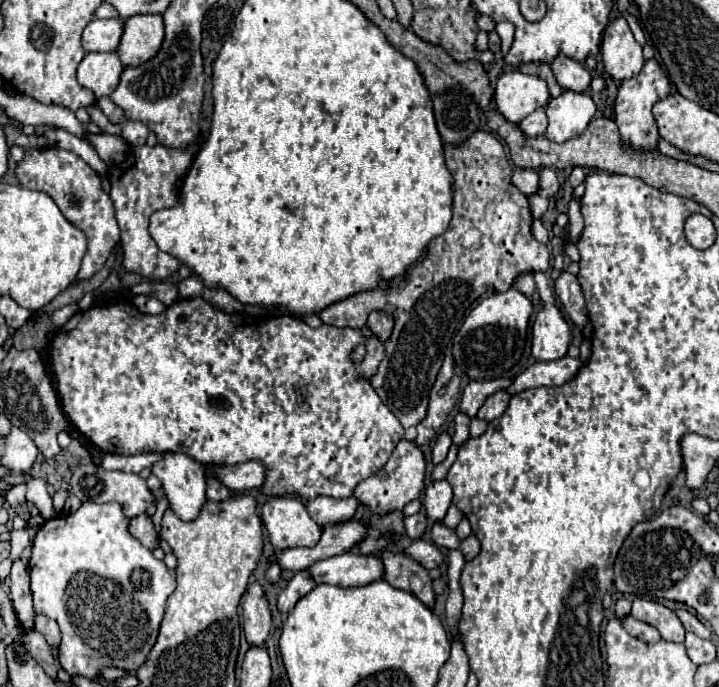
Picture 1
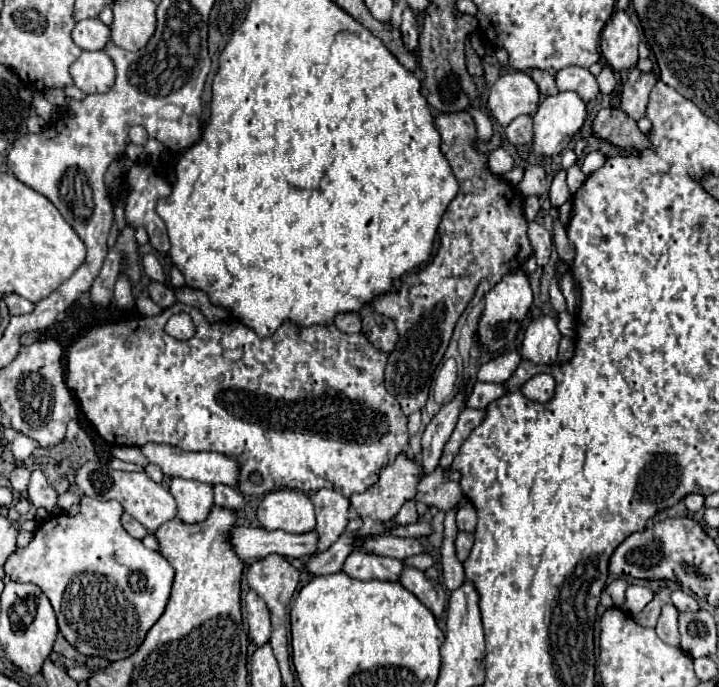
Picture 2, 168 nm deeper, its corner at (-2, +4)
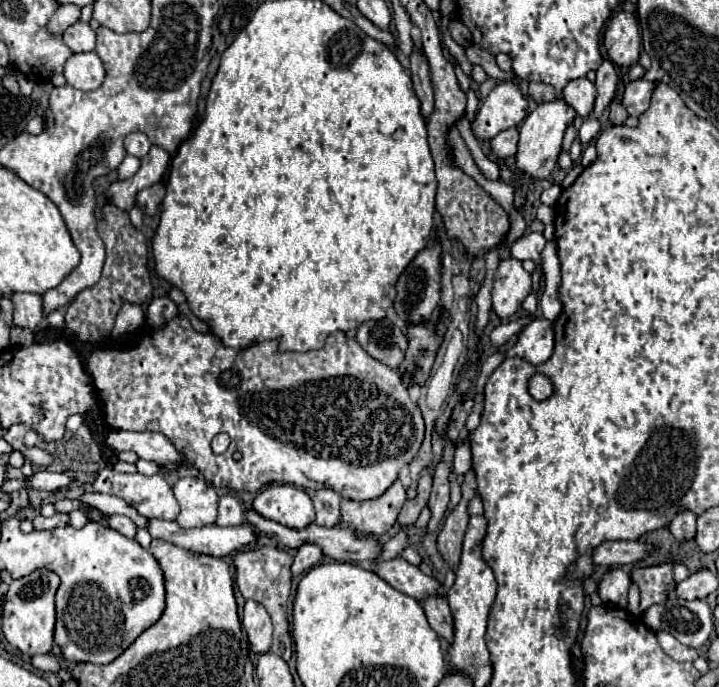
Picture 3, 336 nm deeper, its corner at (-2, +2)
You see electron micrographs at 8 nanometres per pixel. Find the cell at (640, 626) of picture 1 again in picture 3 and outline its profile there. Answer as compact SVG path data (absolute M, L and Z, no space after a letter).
M669 561L651 567L637 567L631 571L631 581L641 591L641 609L645 611L653 603L663 603L671 589L677 587L679 581L689 577L689 571L679 561Z

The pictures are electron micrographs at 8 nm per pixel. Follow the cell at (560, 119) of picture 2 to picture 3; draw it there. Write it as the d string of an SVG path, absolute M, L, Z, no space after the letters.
M555 99L551 103L537 105L535 111L529 113L529 117L519 127L519 145L517 145L517 153L515 153L517 169L523 175L533 177L533 179L549 177L549 173L557 165L557 155L561 151L561 141L563 141L565 129L569 125L569 121L573 121L573 119L575 119L575 111L565 101Z

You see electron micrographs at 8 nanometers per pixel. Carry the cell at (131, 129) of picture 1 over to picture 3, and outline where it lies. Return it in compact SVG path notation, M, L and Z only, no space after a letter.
M129 133L125 137L125 151L129 155L135 155L135 157L145 157L149 153L149 139L145 133Z

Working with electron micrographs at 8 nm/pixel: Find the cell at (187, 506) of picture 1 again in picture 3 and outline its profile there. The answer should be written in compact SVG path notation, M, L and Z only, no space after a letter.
M201 477L179 479L173 487L181 505L181 513L175 519L183 529L195 529L215 523L217 517L217 493Z

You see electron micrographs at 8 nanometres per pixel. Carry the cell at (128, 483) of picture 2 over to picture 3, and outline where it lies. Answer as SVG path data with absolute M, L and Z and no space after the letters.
M105 467L103 471L99 471L97 479L93 481L93 487L95 491L99 493L109 493L109 495L115 495L115 497L121 497L125 503L129 503L131 507L137 507L137 511L147 517L147 519L165 519L165 521L175 521L175 517L179 515L179 503L173 495L173 489L169 487L169 483L163 479L161 473L155 473L151 477L145 477L141 473L133 473L133 475L127 475L127 473L117 473L115 469L111 467Z

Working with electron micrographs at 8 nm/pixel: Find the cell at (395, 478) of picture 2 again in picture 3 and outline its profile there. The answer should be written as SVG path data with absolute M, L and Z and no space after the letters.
M397 479L393 487L389 487L381 497L371 501L341 501L341 523L351 527L359 535L383 535L387 533L395 521L397 515L407 501L405 489L401 481Z

